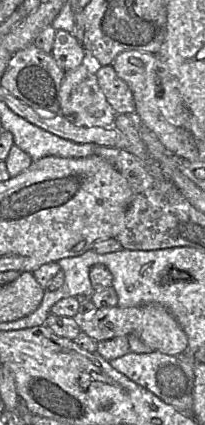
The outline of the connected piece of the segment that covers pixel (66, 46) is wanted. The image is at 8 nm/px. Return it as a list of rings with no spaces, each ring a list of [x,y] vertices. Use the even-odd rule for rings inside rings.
[[[64,30],[56,31],[51,54],[65,72],[87,62],[87,54],[80,42],[72,33]]]

